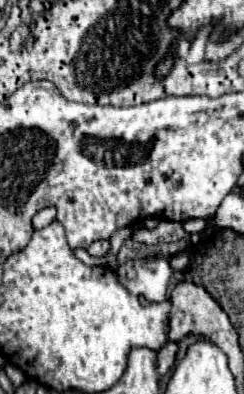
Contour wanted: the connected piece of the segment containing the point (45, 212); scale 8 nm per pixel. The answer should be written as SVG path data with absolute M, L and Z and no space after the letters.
M54 207L40 209L40 211L34 215L34 219L32 219L32 227L34 227L34 229L42 229L42 227L50 225L50 223L54 221L54 217L56 217L56 209L54 209Z

